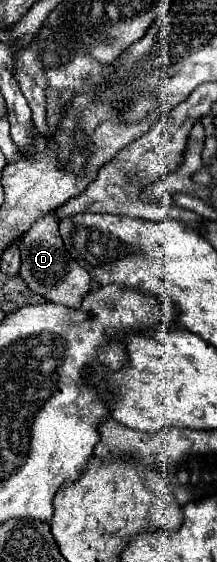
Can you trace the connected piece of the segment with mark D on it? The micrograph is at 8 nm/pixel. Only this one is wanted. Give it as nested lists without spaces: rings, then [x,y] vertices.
[[[56,211],[44,213],[40,219],[36,219],[36,223],[24,233],[20,251],[22,251],[20,277],[28,283],[28,287],[32,291],[36,291],[60,305],[66,305],[72,309],[80,307],[82,297],[90,291],[90,275],[68,255],[68,251],[60,239],[60,233],[58,233]]]

